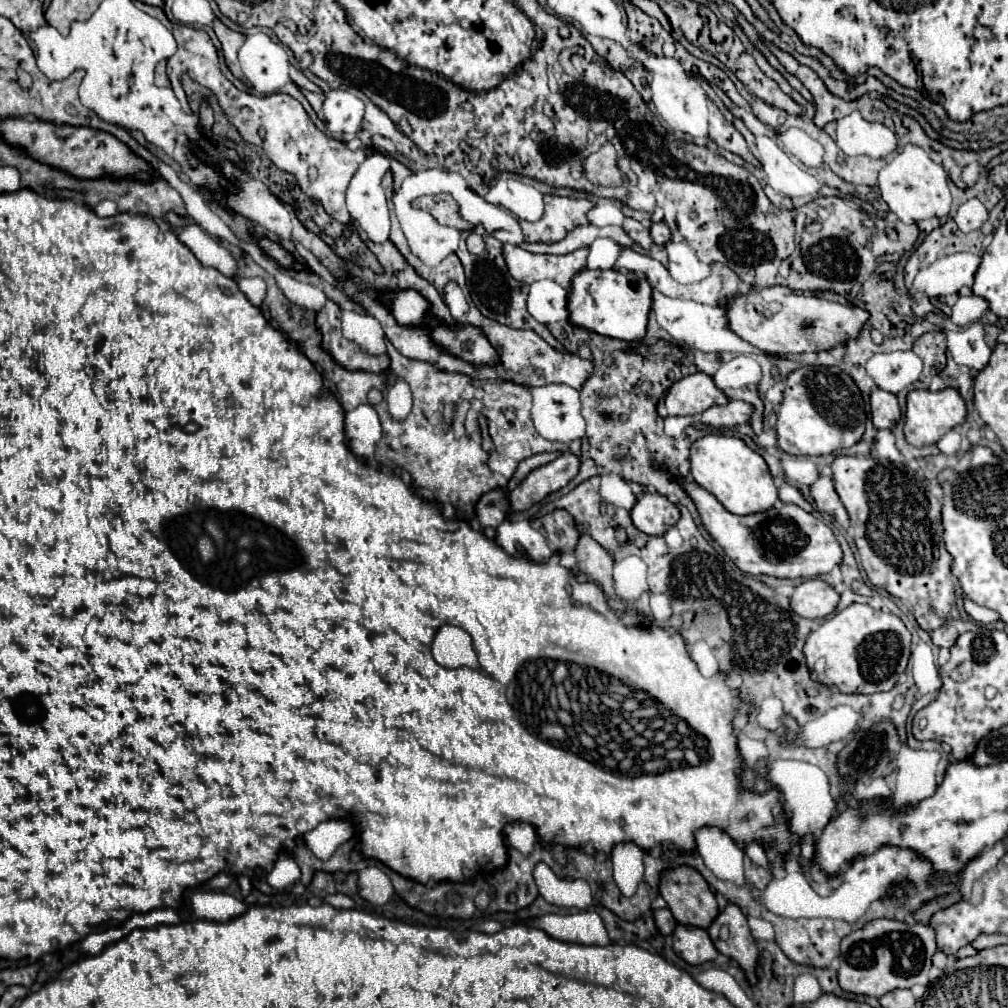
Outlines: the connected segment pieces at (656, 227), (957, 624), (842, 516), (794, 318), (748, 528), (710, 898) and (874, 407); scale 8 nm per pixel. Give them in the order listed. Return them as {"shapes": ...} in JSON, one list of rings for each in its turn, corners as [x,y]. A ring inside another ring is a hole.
{"shapes":[[[[653,222],[653,226],[651,226],[651,238],[653,238],[655,244],[663,246],[663,244],[671,238],[671,230],[669,230],[669,226],[667,226],[665,222]]],[[[947,620],[941,628],[931,632],[931,640],[939,648],[951,648],[959,634],[963,632],[975,631],[981,632],[983,628],[975,622],[965,622],[965,620]]],[[[819,476],[819,480],[815,484],[811,484],[811,498],[815,500],[815,506],[819,512],[833,516],[843,528],[849,528],[847,510],[841,504],[841,500],[833,488],[831,476]]],[[[785,286],[751,288],[745,296],[729,298],[723,308],[727,310],[729,328],[749,344],[767,354],[803,354],[829,350],[845,340],[857,336],[869,314],[849,302],[825,300],[813,292],[795,292]]],[[[681,480],[681,484],[693,498],[703,526],[707,528],[711,538],[743,572],[769,574],[777,578],[815,578],[821,574],[829,574],[837,564],[841,564],[843,552],[839,542],[835,540],[833,530],[803,508],[779,502],[767,512],[737,516],[731,514],[713,494],[709,494],[695,482]]],[[[691,866],[665,870],[661,876],[659,894],[667,900],[667,906],[679,924],[707,928],[719,912],[713,890],[701,872]]],[[[873,388],[871,392],[871,420],[875,428],[893,428],[901,418],[897,396],[885,392],[881,388]]]]}

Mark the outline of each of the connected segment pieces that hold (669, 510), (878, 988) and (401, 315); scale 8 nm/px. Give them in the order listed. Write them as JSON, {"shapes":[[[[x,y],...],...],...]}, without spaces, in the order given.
{"shapes":[[[[643,492],[631,510],[631,520],[637,530],[653,536],[663,536],[679,520],[679,510],[661,494]]],[[[887,918],[871,920],[841,940],[839,984],[847,992],[867,994],[875,998],[881,998],[883,994],[897,988],[911,988],[915,984],[927,986],[931,956],[935,950],[935,930],[927,924],[907,924]]],[[[403,290],[403,292],[385,292],[383,302],[389,302],[393,308],[393,316],[399,324],[421,324],[423,316],[429,308],[429,302],[415,290]]]]}

